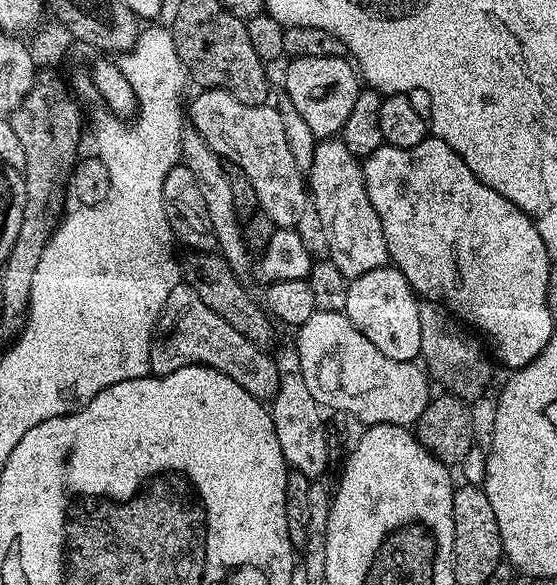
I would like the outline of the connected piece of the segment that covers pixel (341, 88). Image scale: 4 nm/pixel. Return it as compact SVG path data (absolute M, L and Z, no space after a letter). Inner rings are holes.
M337 57L292 58L288 63L291 64L283 75L286 98L290 99L297 113L301 113L305 125L313 129L316 137L338 136L361 90L361 79L356 68L346 58Z

